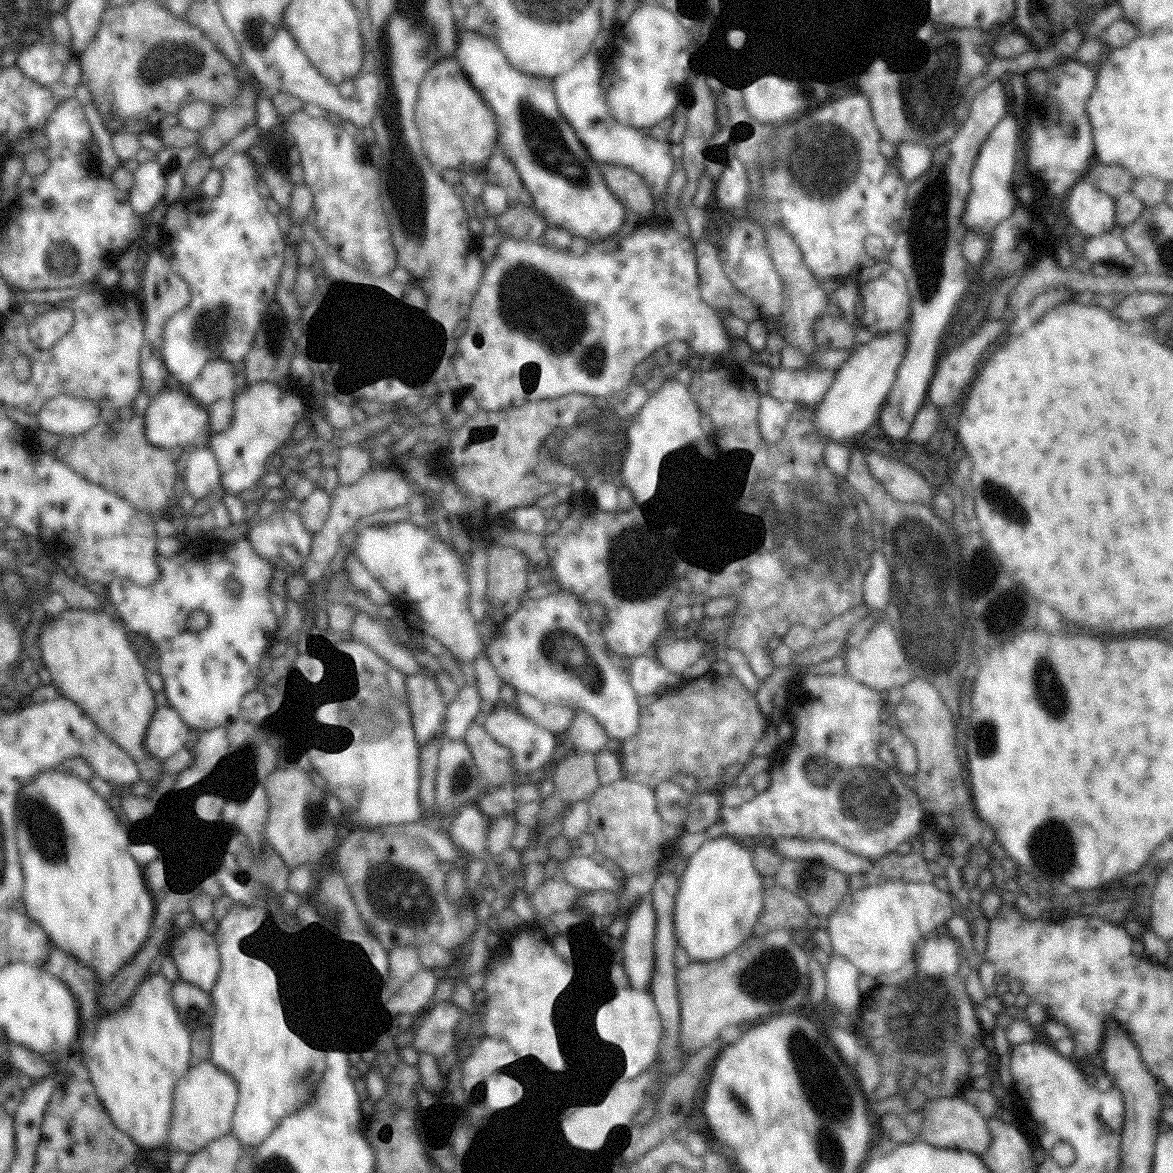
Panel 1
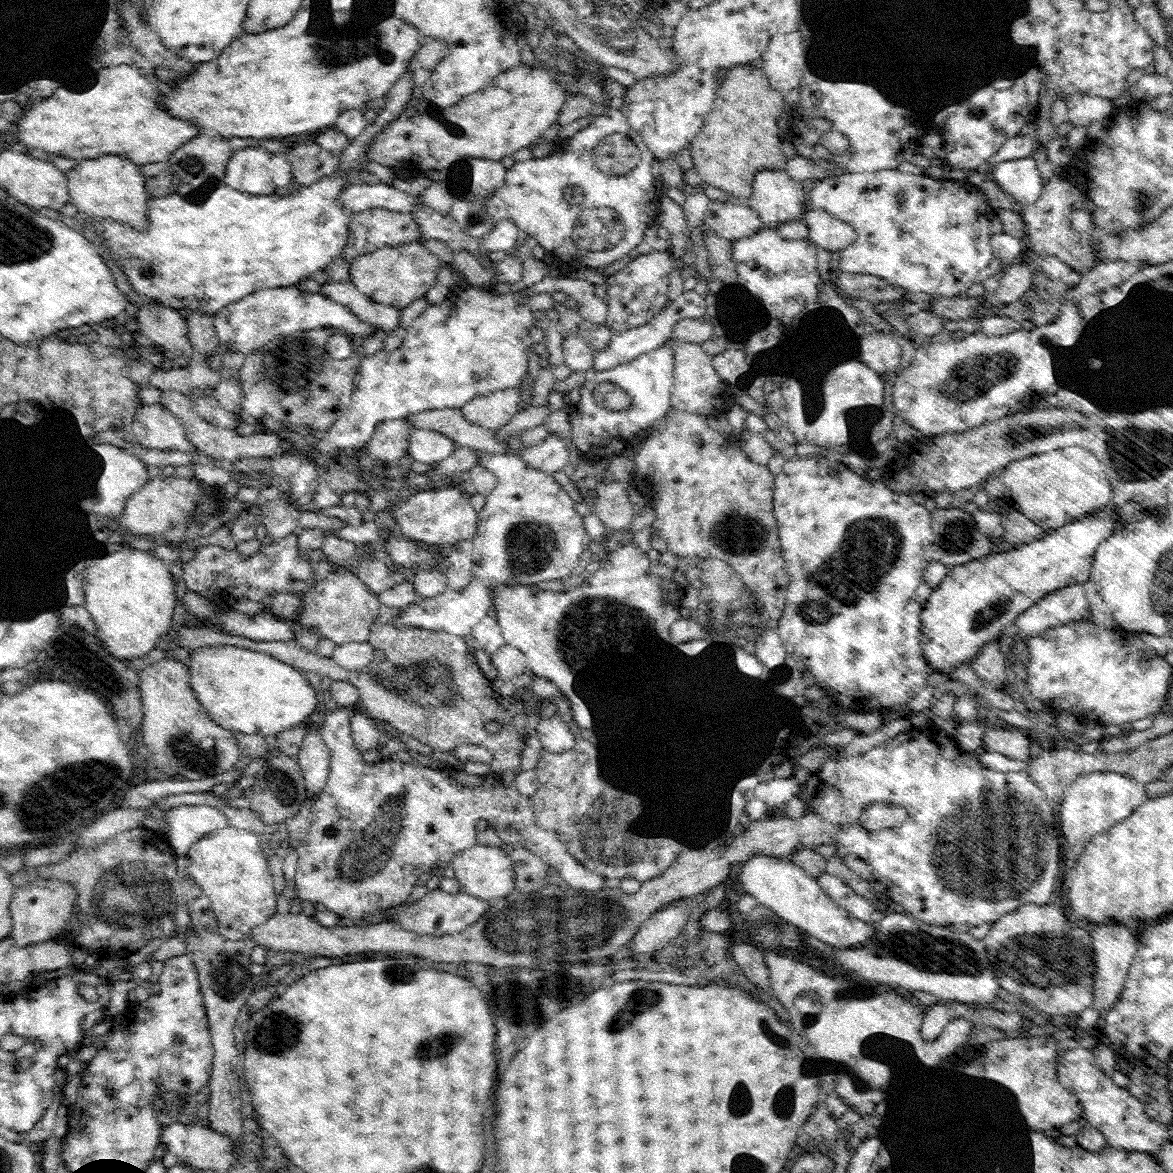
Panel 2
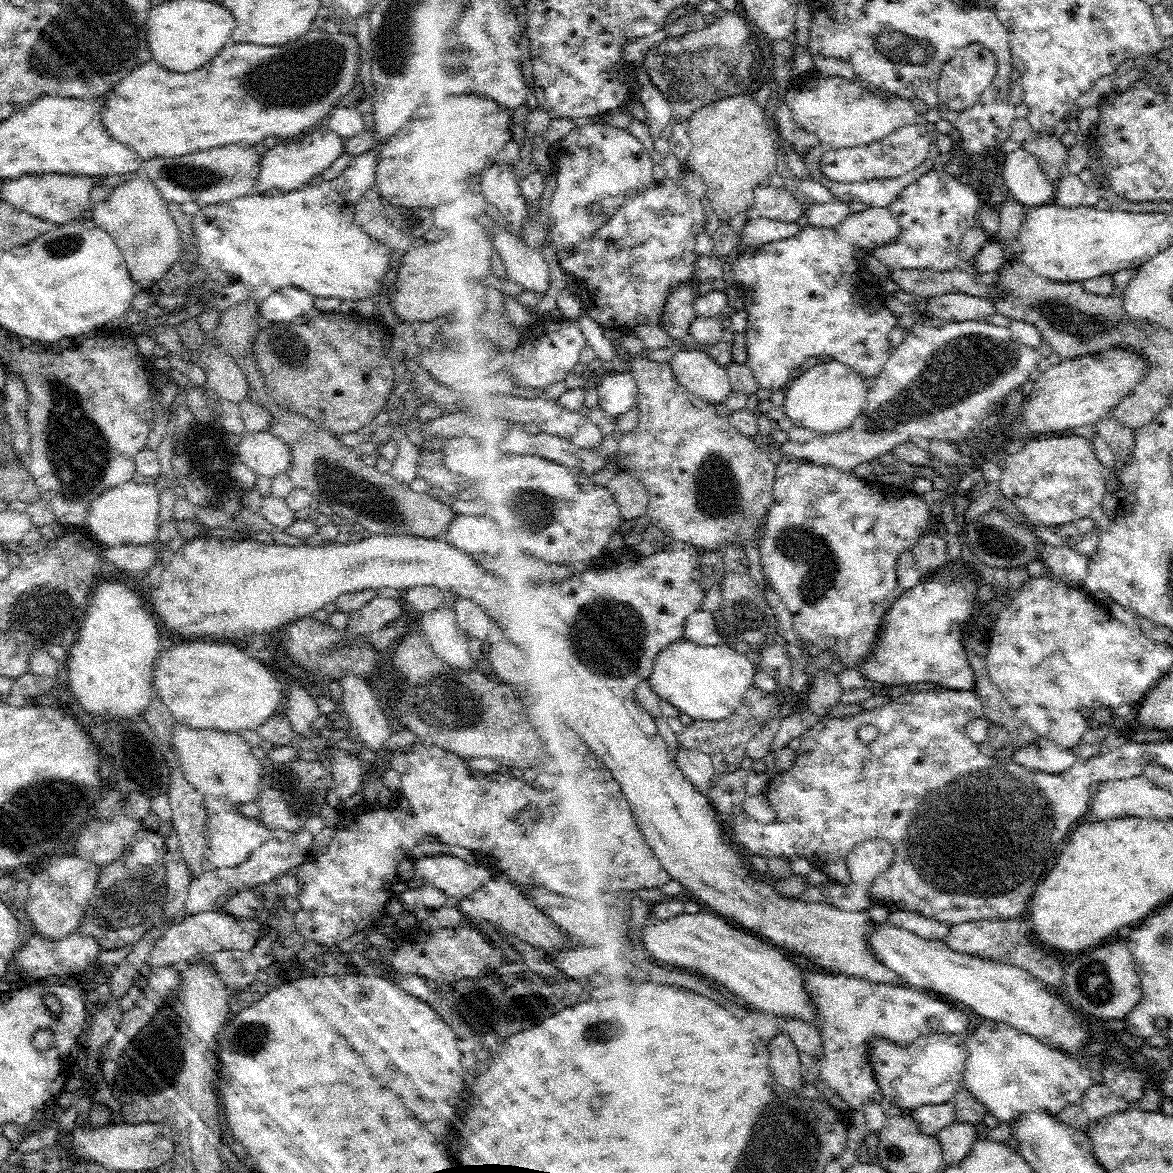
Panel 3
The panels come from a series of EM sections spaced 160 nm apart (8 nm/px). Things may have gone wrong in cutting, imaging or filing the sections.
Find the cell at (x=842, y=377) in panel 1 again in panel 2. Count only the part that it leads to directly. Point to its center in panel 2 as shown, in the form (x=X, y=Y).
(x=797, y=898)

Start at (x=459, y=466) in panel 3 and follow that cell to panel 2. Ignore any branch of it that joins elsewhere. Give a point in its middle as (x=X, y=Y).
(x=427, y=446)

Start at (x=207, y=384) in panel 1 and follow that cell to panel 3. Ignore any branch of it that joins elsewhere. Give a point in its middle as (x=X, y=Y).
(x=876, y=227)

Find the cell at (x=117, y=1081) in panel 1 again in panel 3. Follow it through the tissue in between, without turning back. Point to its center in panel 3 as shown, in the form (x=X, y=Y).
(x=52, y=137)

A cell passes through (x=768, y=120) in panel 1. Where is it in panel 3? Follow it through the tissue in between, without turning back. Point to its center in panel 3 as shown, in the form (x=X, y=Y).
(x=1135, y=798)

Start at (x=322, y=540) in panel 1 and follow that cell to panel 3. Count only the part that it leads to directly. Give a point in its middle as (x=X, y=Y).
(x=699, y=374)

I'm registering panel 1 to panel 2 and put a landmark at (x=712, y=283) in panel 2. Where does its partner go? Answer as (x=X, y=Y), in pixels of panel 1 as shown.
(x=276, y=480)

